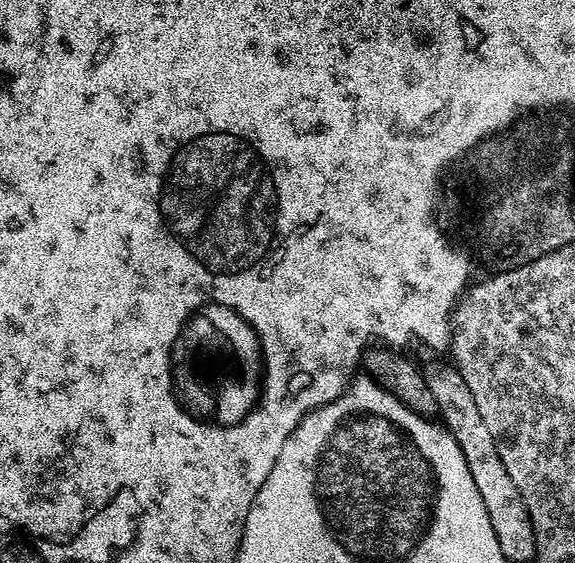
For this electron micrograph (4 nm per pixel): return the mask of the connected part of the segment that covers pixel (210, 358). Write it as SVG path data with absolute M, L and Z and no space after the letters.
M206 304L189 319L187 334L194 338L194 342L187 343L185 351L182 354L180 351L179 356L174 357L173 360L173 381L182 403L190 411L208 416L214 423L223 426L236 425L253 411L261 397L263 359L257 333L246 324L243 316L239 316L231 308Z

